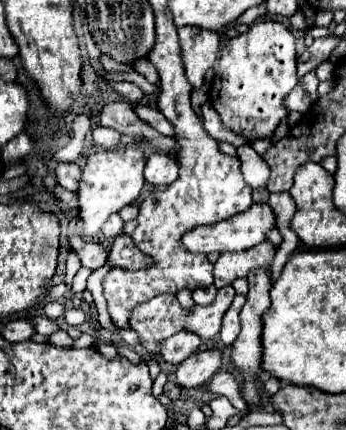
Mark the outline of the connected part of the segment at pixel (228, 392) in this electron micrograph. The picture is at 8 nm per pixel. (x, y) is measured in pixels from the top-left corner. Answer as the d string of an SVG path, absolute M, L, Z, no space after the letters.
M220 371L212 377L210 381L210 391L216 393L216 395L224 395L228 397L228 401L240 411L240 413L248 413L250 407L248 403L242 399L240 391L238 391L238 381L234 375L230 375L228 371Z

